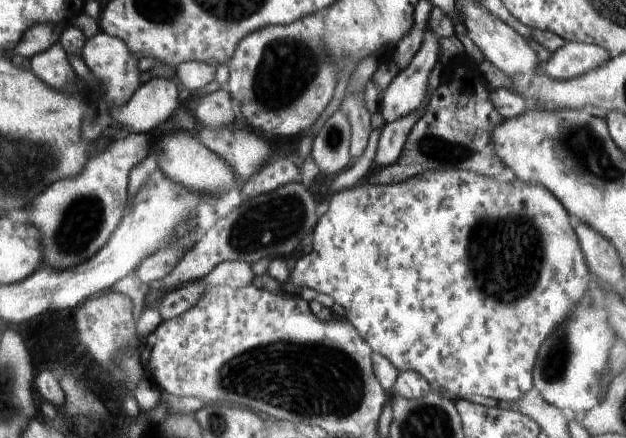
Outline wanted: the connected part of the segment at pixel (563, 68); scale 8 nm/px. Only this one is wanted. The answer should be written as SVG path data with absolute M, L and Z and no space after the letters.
M567 41L550 60L541 65L542 73L552 79L569 80L609 62L610 52L594 44Z

